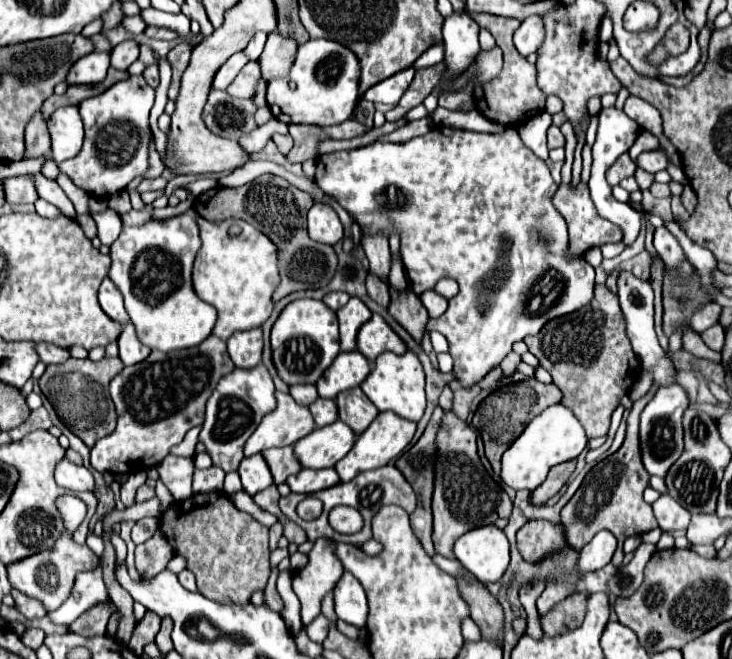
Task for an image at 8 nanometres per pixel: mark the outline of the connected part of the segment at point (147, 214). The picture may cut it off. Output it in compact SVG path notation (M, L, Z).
M147 204L143 210L131 210L131 212L127 212L127 214L123 214L123 224L125 226L137 226L137 224L143 224L143 222L147 222L147 220L151 220L151 216L153 216L153 206L151 204Z

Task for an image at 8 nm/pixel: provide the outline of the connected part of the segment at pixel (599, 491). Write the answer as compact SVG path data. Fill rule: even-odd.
M649 390L641 400L633 402L631 414L627 418L627 436L623 446L601 460L583 480L575 496L565 504L561 510L561 526L565 532L565 540L569 548L579 552L599 530L609 530L617 538L617 548L612 557L611 563L614 566L621 566L621 548L627 536L631 534L643 534L653 528L657 528L653 508L643 500L643 490L649 486L649 474L641 462L641 452L639 452L639 414L643 406L649 402L649 398L655 394L655 390Z

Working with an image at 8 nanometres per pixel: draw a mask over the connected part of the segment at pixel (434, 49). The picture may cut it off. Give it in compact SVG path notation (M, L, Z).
M439 42L439 44L435 44L435 46L431 46L423 56L419 56L417 58L417 62L415 62L415 68L425 68L425 66L433 66L433 64L437 64L437 62L441 62L443 60L443 56L445 56L445 46L443 46L443 42Z

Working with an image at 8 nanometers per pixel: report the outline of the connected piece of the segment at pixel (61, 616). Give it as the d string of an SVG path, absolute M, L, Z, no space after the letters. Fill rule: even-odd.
M99 564L95 570L79 572L75 578L75 586L71 590L71 596L63 602L61 608L57 608L55 612L49 612L47 616L55 624L69 626L81 616L81 612L87 612L97 604L109 604L109 602L111 602L109 590L103 580L103 568Z

